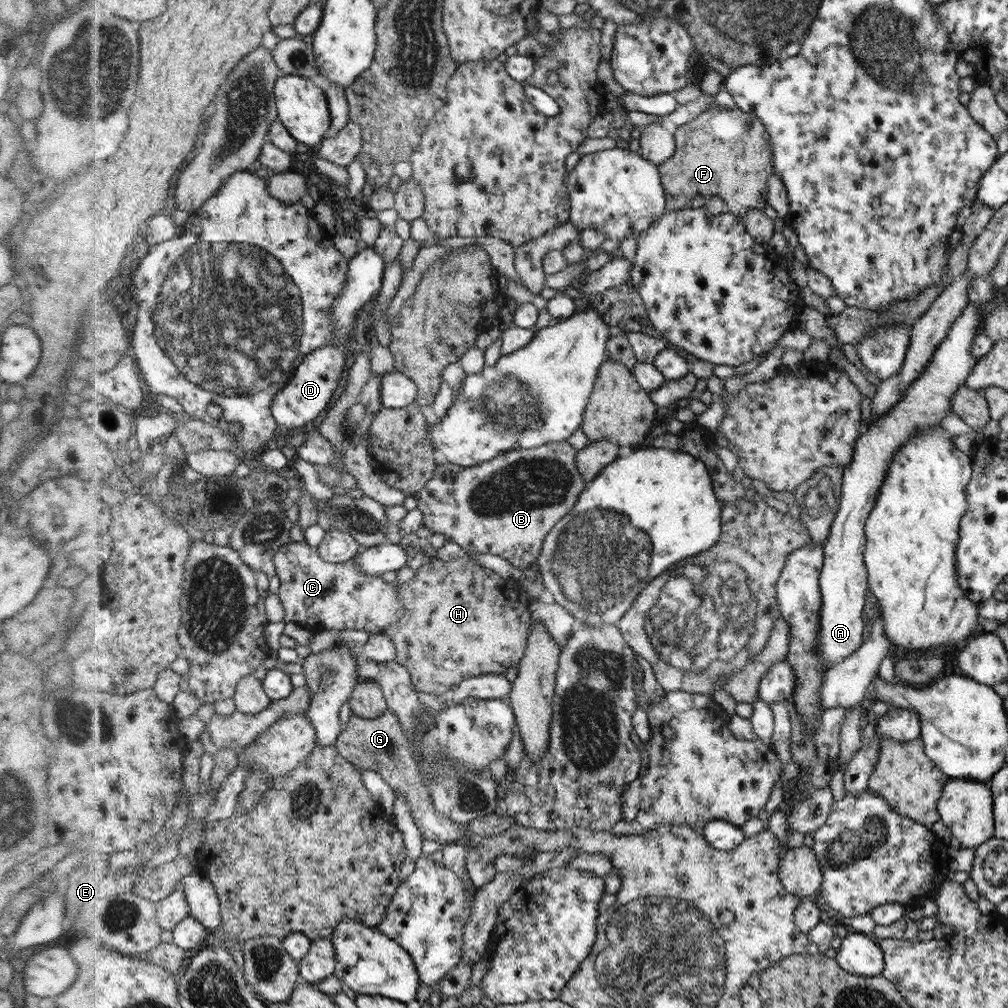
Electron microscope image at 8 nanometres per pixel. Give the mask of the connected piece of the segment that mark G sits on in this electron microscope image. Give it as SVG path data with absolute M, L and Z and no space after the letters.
M387 708L376 718L367 719L354 714L344 725L340 725L337 740L338 752L346 761L351 761L362 770L376 772L384 778L396 796L402 796L408 805L409 811L414 817L416 827L421 831L425 839L435 840L440 844L456 844L459 840L465 840L465 848L472 847L472 838L463 839L460 826L452 822L446 815L437 814L429 792L425 790L420 768L413 758L409 740L400 723L399 718L392 709Z

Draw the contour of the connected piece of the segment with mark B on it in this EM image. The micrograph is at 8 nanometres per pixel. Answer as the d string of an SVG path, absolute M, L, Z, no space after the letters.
M567 441L553 442L543 444L541 447L520 449L517 451L503 451L496 458L486 461L485 463L478 464L473 467L464 468L452 464L448 461L441 461L436 465L432 478L424 485L424 488L418 492L416 496L417 508L423 512L423 526L428 527L433 533L442 534L447 537L450 542L459 544L466 553L487 553L498 554L502 556L517 569L524 570L532 568L536 560L540 558L544 540L546 535L552 527L560 522L562 518L573 511L576 507L577 500L585 487L585 480L582 478L578 467L576 466L577 450L574 449Z

